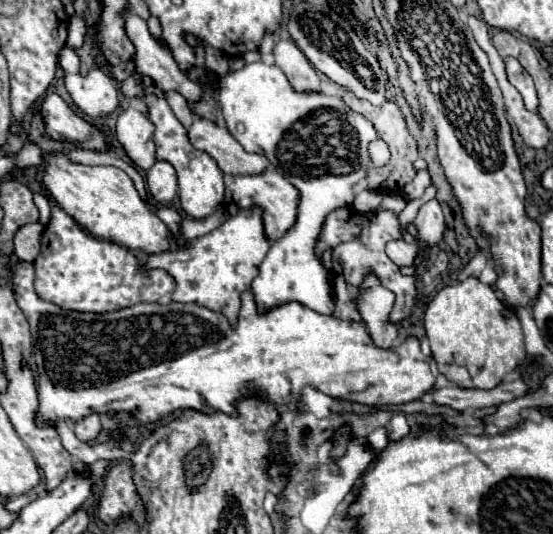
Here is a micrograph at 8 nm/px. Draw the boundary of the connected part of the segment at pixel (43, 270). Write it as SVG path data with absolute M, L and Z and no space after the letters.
M53 199L49 201L53 207L51 221L43 233L41 255L33 263L35 291L41 299L73 311L107 313L133 307L137 303L155 303L175 291L175 279L167 271L153 269L149 273L141 273L133 253L115 243L91 239L53 203Z

